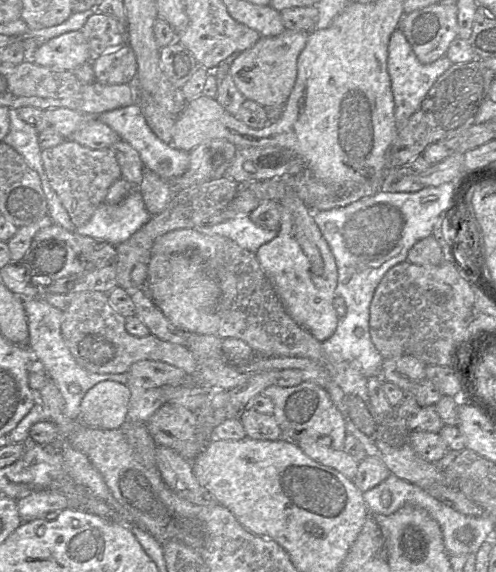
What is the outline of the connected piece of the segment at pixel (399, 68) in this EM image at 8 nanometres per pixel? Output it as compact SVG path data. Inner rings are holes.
M397 28L391 34L388 44L387 69L391 80L395 103L395 121L398 130L406 126L410 117L420 108L422 101L436 80L447 71L452 64L446 55L433 63L422 64L400 28Z

